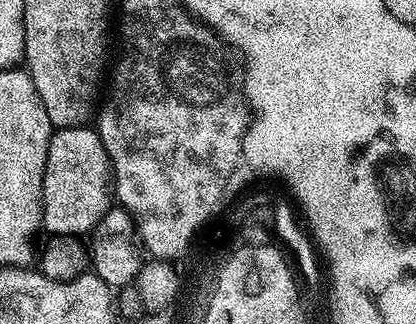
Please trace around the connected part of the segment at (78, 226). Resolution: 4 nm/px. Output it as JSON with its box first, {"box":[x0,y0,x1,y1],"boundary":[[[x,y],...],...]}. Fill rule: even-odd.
{"box":[42,125,110,236],"boundary":[[[88,125],[53,130],[42,181],[43,230],[53,235],[87,236],[107,213],[108,195],[110,199],[110,164],[100,132]]]}

